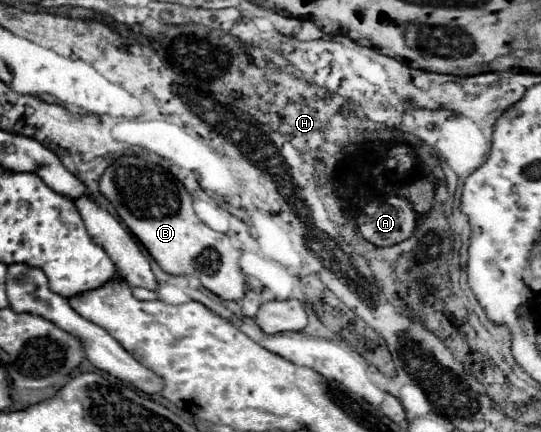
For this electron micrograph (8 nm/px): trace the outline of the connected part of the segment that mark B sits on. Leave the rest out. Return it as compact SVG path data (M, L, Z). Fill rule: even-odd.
M122 155L112 161L98 181L100 193L114 205L126 227L170 275L196 275L200 283L222 299L244 297L244 275L238 267L240 249L234 241L206 227L192 209L192 197L182 183L148 157Z

